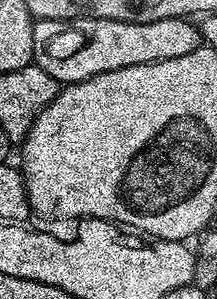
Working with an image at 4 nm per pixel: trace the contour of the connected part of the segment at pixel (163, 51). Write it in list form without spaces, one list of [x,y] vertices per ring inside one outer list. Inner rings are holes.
[[[186,16],[157,19],[156,22],[141,23],[114,21],[101,18],[73,18],[72,21],[36,20],[33,27],[34,64],[40,65],[45,72],[53,75],[60,83],[84,81],[93,75],[101,75],[105,71],[117,71],[121,67],[148,65],[154,61],[177,59],[181,55],[189,55],[189,51],[200,48],[200,30],[194,20]]]

